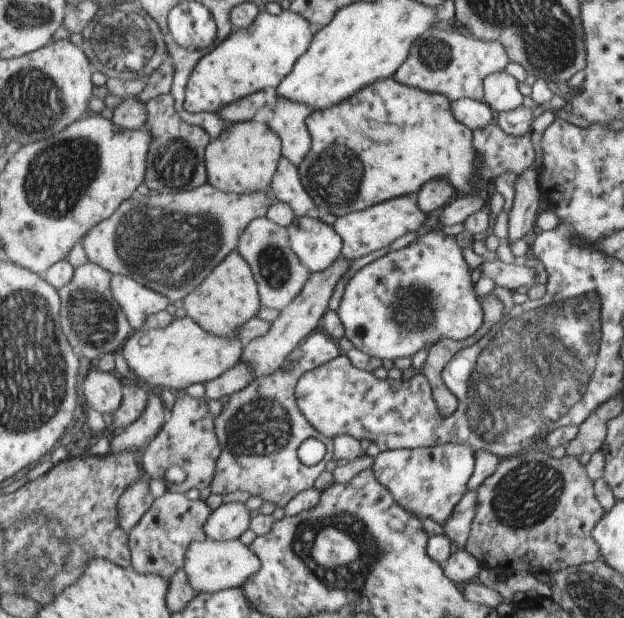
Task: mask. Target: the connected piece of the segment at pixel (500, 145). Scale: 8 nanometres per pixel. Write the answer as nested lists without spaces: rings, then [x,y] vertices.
[[[497,121],[473,130],[473,145],[481,155],[481,179],[495,182],[499,176],[513,172],[523,175],[535,169],[535,150],[531,132],[521,137],[508,135]]]

